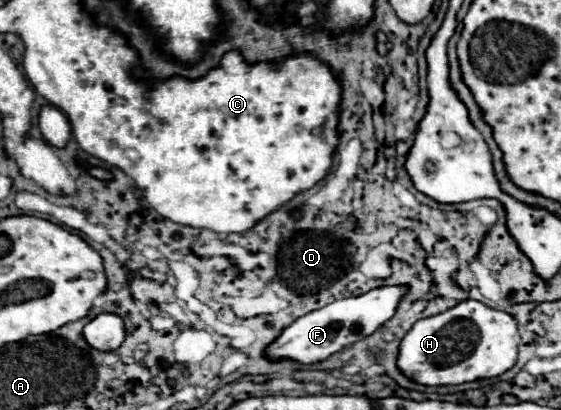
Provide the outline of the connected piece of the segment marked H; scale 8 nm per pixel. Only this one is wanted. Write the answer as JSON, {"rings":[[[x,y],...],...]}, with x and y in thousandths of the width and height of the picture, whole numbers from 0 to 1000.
{"rings":[[[831,729],[791,763],[742,783],[713,837],[709,895],[752,939],[816,939],[895,915],[916,895],[923,846],[927,817],[909,763],[877,754],[848,729]]]}

